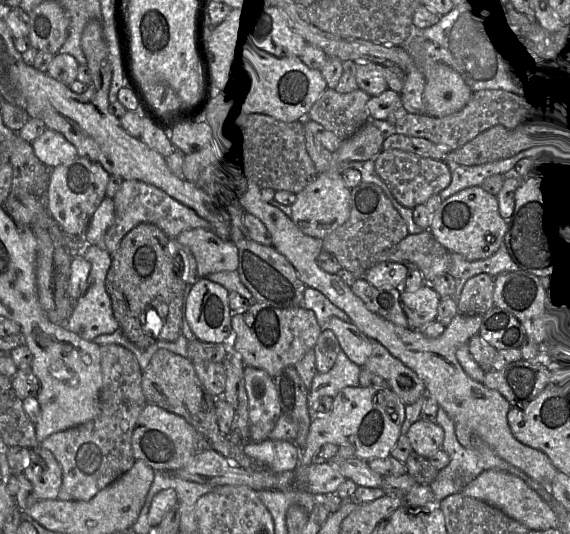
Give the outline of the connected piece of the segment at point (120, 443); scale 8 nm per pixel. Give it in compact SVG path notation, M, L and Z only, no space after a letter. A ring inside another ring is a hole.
M116 344L99 347L102 372L99 414L84 424L51 434L39 443L54 455L61 466L62 484L57 496L59 500L91 500L130 470L136 461L131 438L135 423L147 404L142 391L143 370L128 349Z

